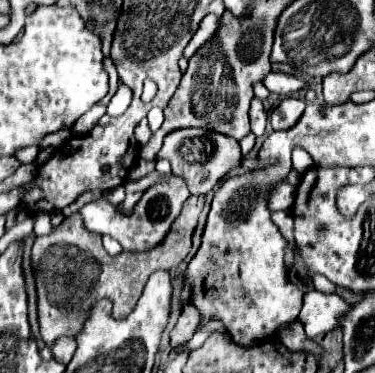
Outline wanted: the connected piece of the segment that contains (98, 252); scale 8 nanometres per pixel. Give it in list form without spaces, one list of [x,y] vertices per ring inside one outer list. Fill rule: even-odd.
[[[188,197],[180,215],[176,217],[176,223],[172,223],[172,231],[164,237],[164,241],[142,253],[122,251],[120,255],[110,257],[102,247],[102,237],[90,235],[84,229],[78,213],[66,217],[58,227],[52,229],[50,235],[36,237],[30,251],[30,259],[36,277],[38,325],[44,343],[48,345],[60,335],[76,335],[90,311],[90,305],[102,297],[112,299],[114,319],[124,319],[142,295],[144,283],[150,273],[156,269],[172,269],[188,255],[192,247],[190,237],[198,223],[202,207],[204,197]]]

